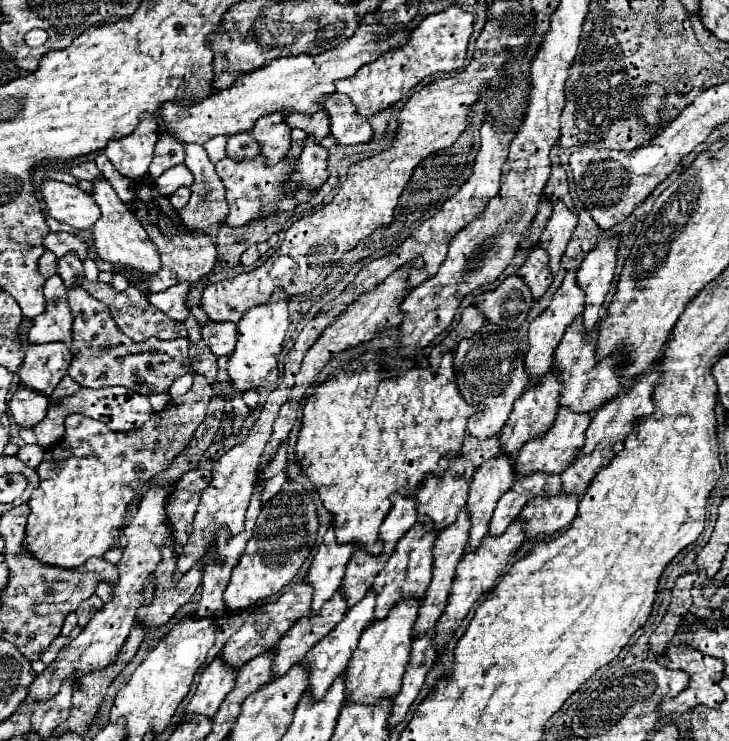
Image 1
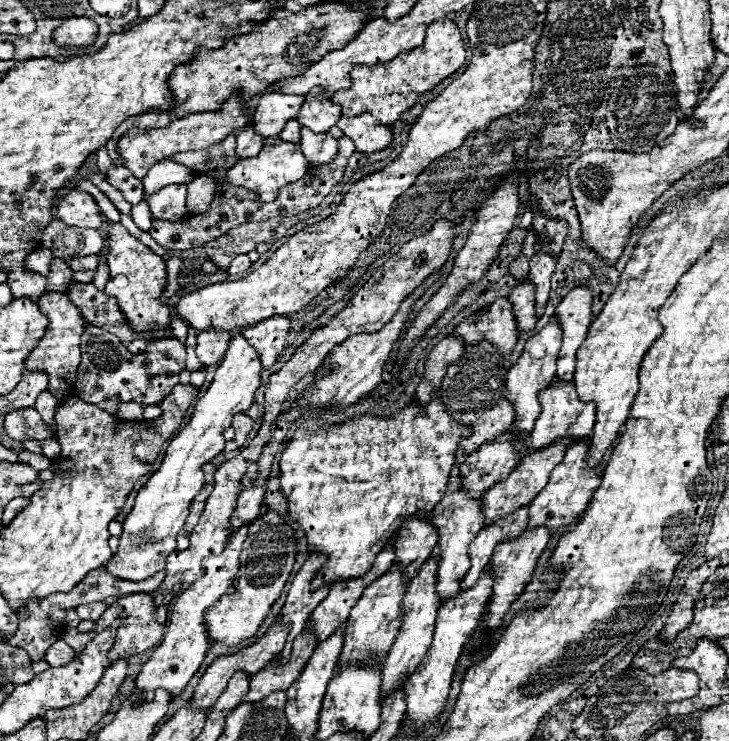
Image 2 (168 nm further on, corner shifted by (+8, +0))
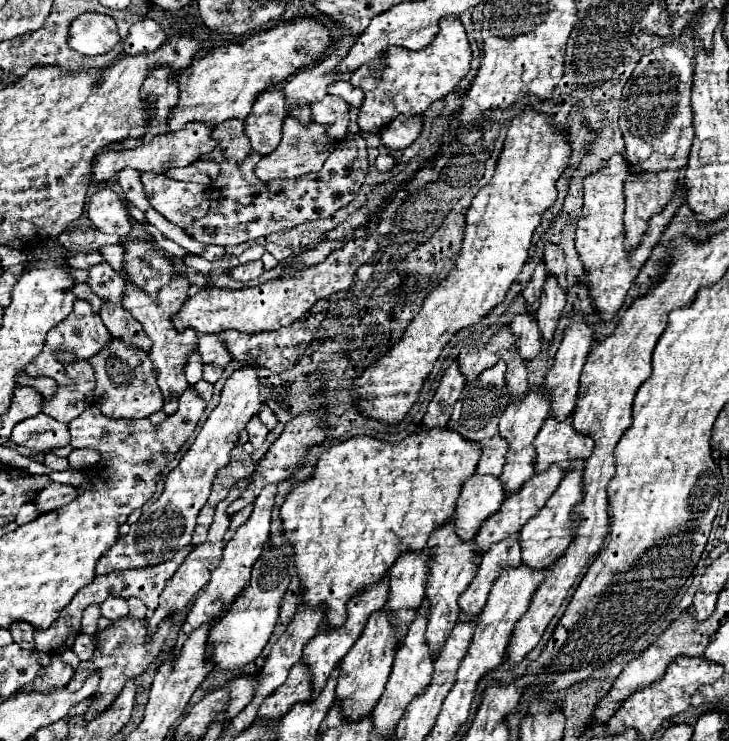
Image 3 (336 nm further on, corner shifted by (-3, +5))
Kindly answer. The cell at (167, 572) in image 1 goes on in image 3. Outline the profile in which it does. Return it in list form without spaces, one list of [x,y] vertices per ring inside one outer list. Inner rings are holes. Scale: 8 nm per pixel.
[[[125,617],[121,621],[113,621],[113,627],[105,629],[105,631],[99,631],[101,635],[99,635],[99,641],[97,641],[97,649],[93,653],[93,659],[89,659],[87,663],[81,663],[75,669],[75,675],[71,677],[71,681],[67,683],[69,691],[77,691],[77,689],[81,689],[83,681],[87,679],[87,675],[91,671],[99,671],[99,679],[101,679],[99,681],[99,689],[93,695],[93,703],[85,711],[85,721],[95,719],[97,713],[109,709],[111,703],[115,701],[115,697],[119,695],[119,691],[123,691],[125,683],[129,679],[135,679],[135,677],[139,677],[141,673],[147,671],[147,667],[161,653],[169,631],[171,631],[171,621],[163,621],[157,627],[157,631],[151,637],[147,637],[147,621],[145,619],[133,619],[133,617]]]

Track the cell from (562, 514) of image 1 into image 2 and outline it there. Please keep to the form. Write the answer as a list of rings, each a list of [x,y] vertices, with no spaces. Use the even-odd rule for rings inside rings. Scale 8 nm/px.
[[[536,526],[536,528],[526,528],[516,540],[514,538],[508,538],[508,540],[502,540],[496,548],[494,548],[494,554],[492,554],[492,566],[494,566],[494,592],[492,592],[492,598],[490,598],[490,608],[488,608],[488,620],[486,620],[486,626],[490,630],[496,630],[500,624],[502,624],[502,618],[504,614],[508,612],[510,608],[510,602],[524,590],[526,582],[530,580],[532,576],[532,570],[536,566],[536,560],[540,558],[542,550],[546,548],[550,540],[550,530],[546,526]]]

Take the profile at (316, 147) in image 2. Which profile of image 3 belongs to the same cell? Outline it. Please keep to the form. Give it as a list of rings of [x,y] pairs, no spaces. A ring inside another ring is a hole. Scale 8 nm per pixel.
[[[325,95],[323,101],[311,103],[311,111],[313,111],[311,119],[315,123],[331,125],[331,129],[327,131],[329,137],[343,139],[347,135],[347,127],[349,127],[349,105],[341,97]]]

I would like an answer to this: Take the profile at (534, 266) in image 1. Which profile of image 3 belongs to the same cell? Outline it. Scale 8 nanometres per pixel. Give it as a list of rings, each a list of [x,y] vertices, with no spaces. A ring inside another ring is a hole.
[[[529,313],[517,315],[515,321],[511,323],[511,331],[515,337],[515,347],[519,355],[523,357],[523,361],[535,359],[541,351],[541,337],[539,337],[539,327],[533,315]]]

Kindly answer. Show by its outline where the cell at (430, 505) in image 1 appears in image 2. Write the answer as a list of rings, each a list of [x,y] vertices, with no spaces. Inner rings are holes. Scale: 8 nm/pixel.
[[[408,518],[408,522],[396,534],[396,558],[404,566],[408,582],[416,576],[424,560],[436,548],[436,530],[432,530],[432,522],[428,518]]]

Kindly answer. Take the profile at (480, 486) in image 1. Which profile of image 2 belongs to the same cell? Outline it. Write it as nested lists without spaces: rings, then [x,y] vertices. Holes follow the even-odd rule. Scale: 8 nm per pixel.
[[[456,490],[446,494],[438,504],[436,510],[432,512],[432,524],[438,528],[438,548],[436,554],[440,554],[438,562],[438,584],[436,590],[440,598],[450,598],[456,596],[460,590],[460,580],[470,568],[470,558],[468,558],[468,546],[472,538],[484,528],[484,506],[482,506],[482,496],[480,498],[468,498],[464,490]]]

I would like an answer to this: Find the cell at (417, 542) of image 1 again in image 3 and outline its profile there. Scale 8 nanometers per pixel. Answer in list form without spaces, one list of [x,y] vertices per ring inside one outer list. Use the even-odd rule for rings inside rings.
[[[385,611],[373,613],[365,625],[365,631],[357,639],[357,643],[339,663],[335,701],[343,701],[343,713],[347,713],[347,717],[351,717],[351,721],[357,721],[363,713],[373,713],[373,709],[385,689],[385,683],[389,679],[395,649],[397,649],[397,639],[395,639],[395,631],[393,631],[393,625],[389,623],[387,615],[389,613],[385,613]]]

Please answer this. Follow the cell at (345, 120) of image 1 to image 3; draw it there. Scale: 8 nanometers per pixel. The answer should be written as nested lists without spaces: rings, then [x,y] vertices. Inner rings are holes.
[[[399,115],[387,125],[387,129],[379,133],[379,137],[387,149],[407,149],[421,135],[423,121],[423,115]]]

